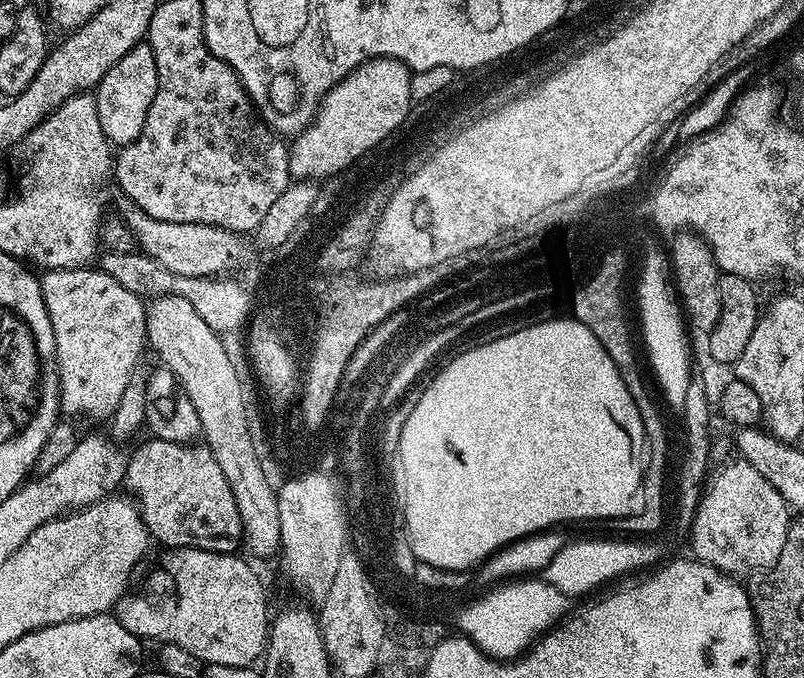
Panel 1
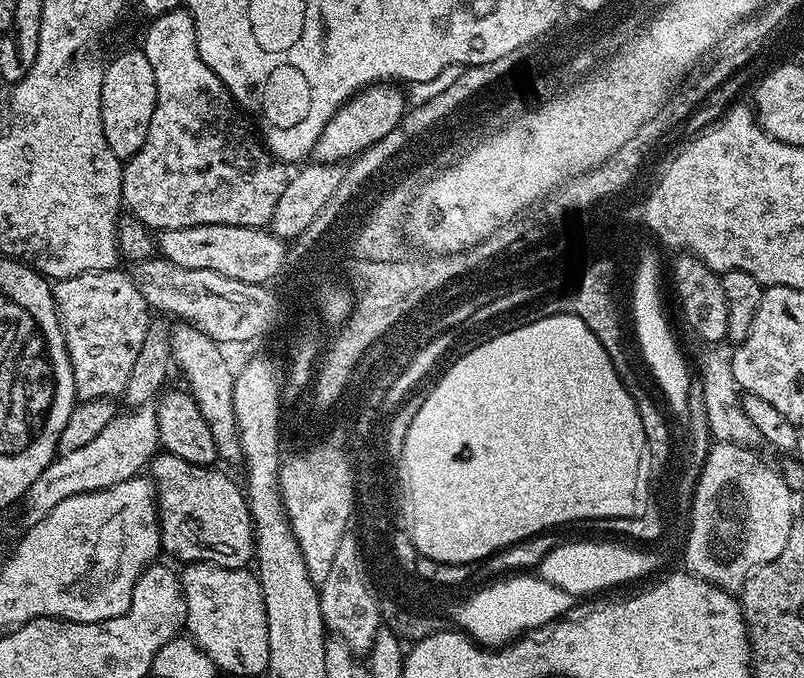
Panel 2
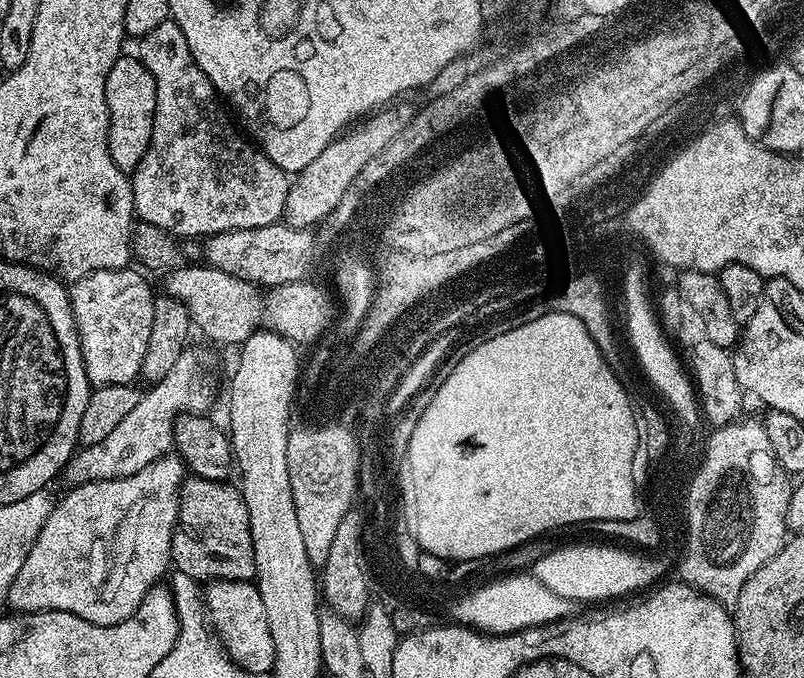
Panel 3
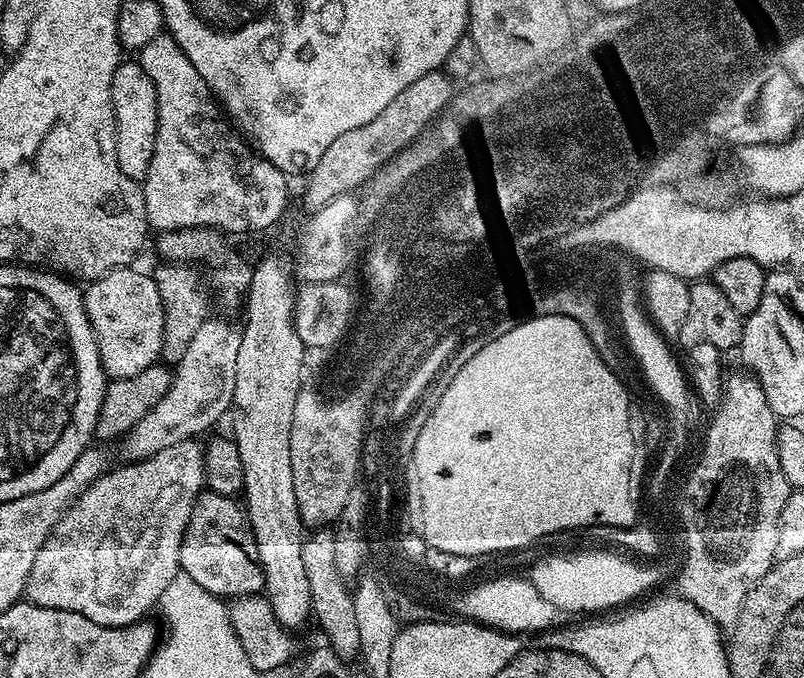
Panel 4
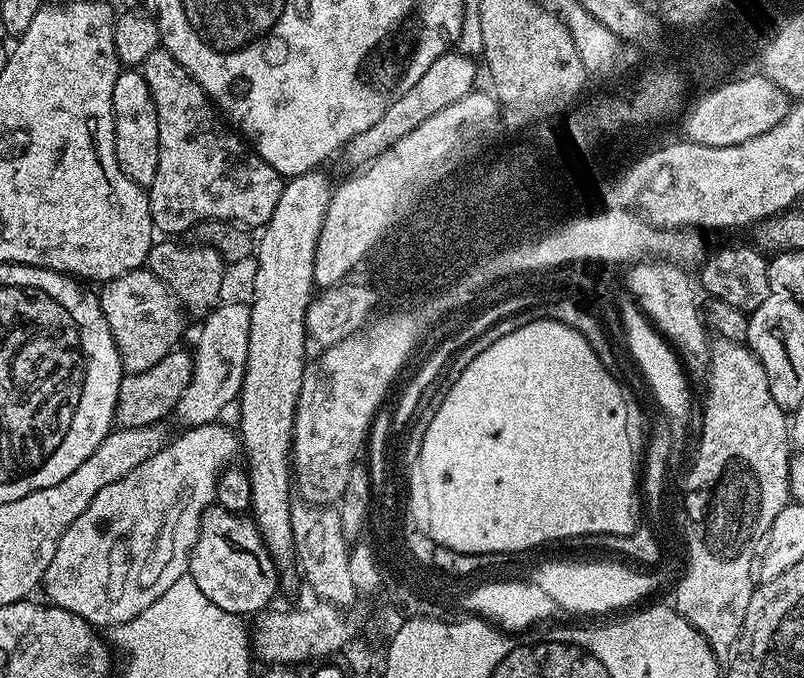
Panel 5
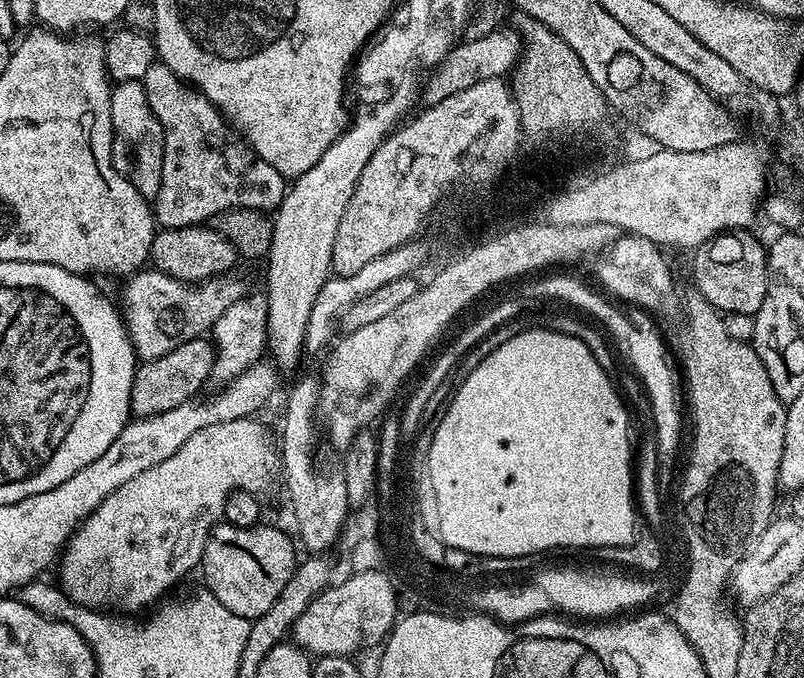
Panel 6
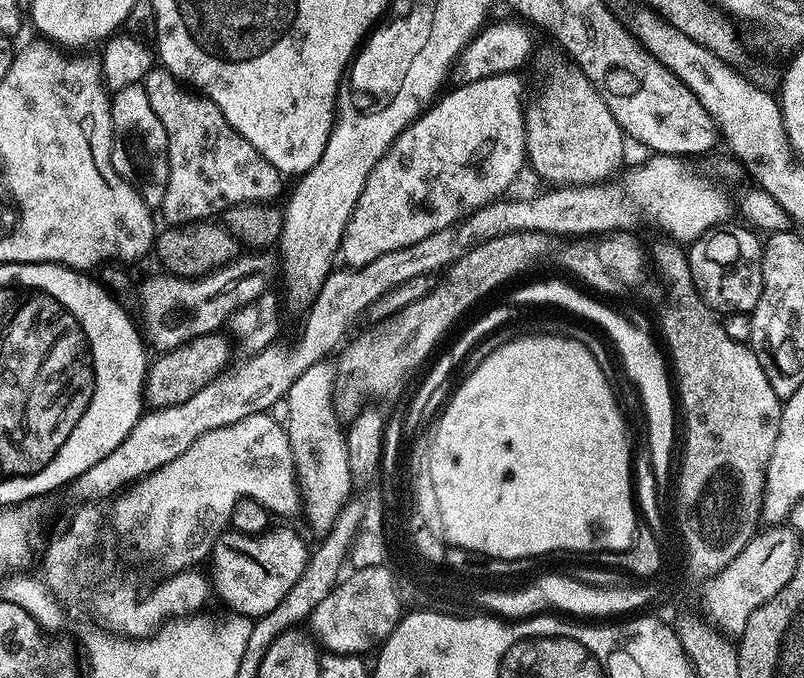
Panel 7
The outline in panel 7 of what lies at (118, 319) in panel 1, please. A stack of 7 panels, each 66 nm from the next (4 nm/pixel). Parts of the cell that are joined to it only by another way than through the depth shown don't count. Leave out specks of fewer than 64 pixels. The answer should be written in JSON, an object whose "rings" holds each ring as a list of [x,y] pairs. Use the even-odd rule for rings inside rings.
{"rings":[[[252,250],[248,252],[249,256],[237,255],[228,264],[205,276],[185,278],[163,274],[150,277],[140,288],[140,300],[148,315],[148,332],[156,350],[177,348],[202,334],[221,331],[242,306],[269,291],[273,287],[272,279],[278,276],[278,260],[270,252]]]}

